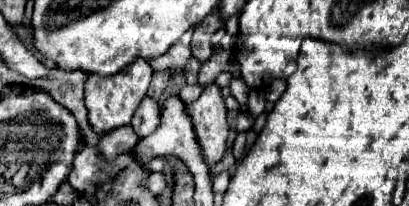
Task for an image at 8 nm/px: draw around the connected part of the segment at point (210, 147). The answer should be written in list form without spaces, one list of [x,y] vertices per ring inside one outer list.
[[[216,83],[208,85],[198,101],[186,103],[186,113],[192,119],[196,139],[202,145],[204,159],[212,171],[212,167],[224,157],[228,139],[228,111],[220,95],[220,87]]]

